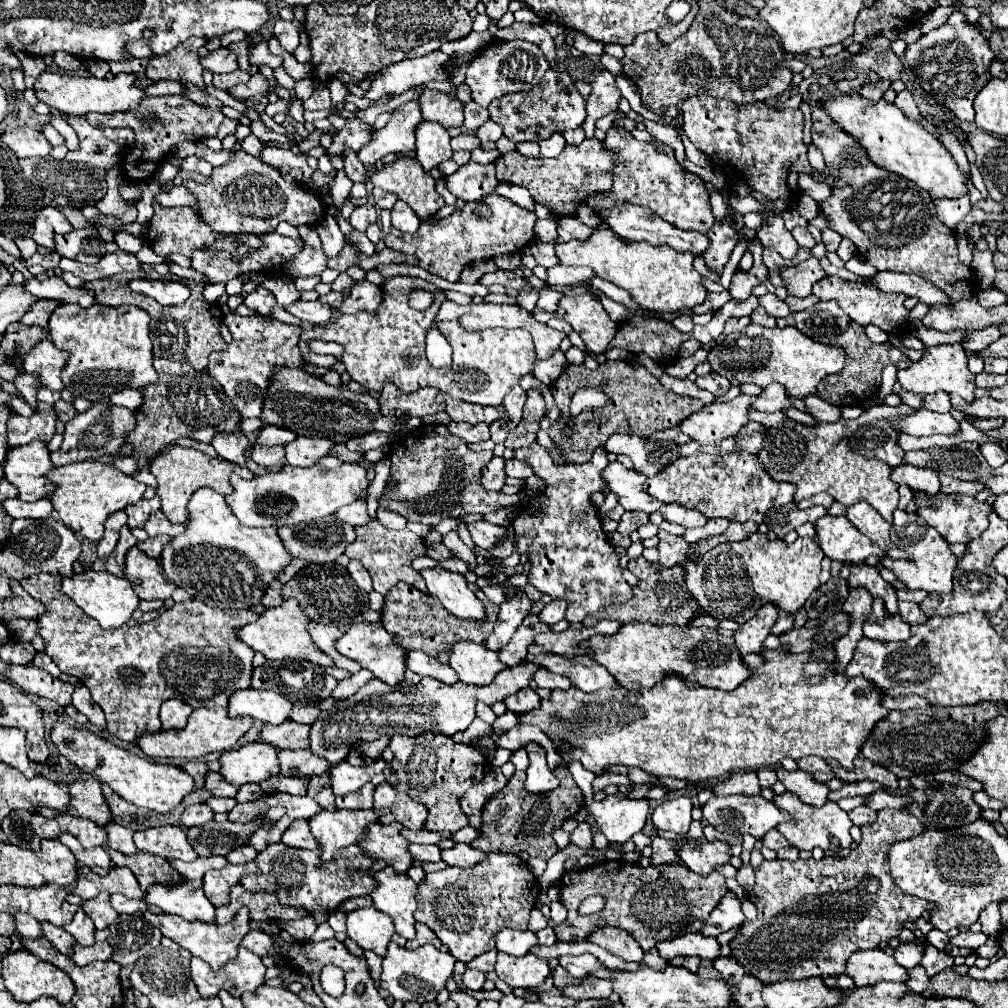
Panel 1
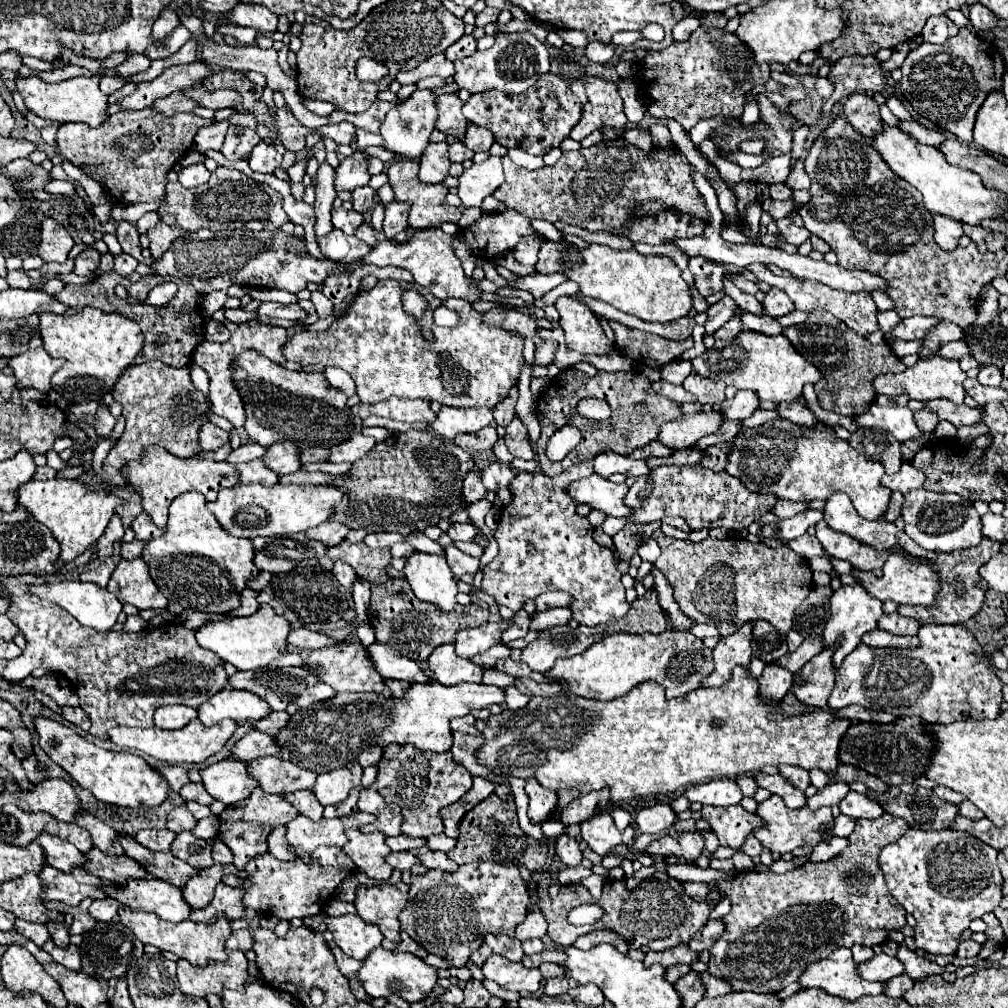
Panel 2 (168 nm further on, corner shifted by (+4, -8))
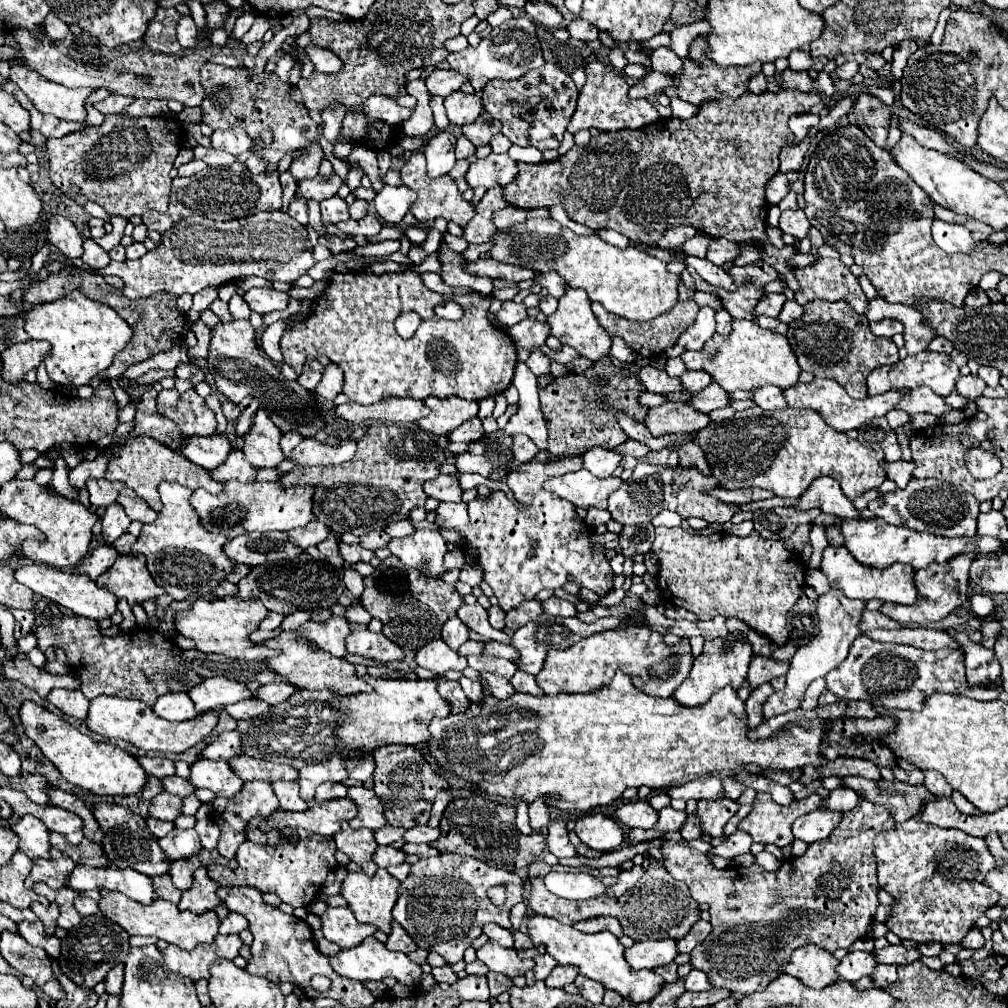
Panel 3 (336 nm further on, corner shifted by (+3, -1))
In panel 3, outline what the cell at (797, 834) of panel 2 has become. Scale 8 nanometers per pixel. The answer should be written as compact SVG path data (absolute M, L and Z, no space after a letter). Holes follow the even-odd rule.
M758 793L752 803L752 811L738 823L738 829L746 831L756 843L762 845L768 843L774 843L778 847L790 845L794 841L790 833L790 825L798 817L818 809L820 801L822 797L814 793L806 799L792 801L790 805L778 805L770 801L768 793Z

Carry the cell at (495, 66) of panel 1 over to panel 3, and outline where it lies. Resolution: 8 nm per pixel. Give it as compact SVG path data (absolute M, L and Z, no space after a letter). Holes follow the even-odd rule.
M518 17L518 19L510 19L510 21L502 23L500 27L496 27L490 33L490 37L486 37L478 43L478 47L466 47L464 51L450 53L448 63L450 63L452 69L466 73L470 77L470 83L478 91L490 79L514 81L514 79L522 77L522 73L542 67L544 59L542 59L542 51L540 51L540 45L538 45L534 23L528 17Z

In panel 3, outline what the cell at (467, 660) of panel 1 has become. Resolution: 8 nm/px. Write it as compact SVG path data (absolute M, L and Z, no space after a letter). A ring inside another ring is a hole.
M434 639L434 641L426 643L416 653L416 663L418 663L418 667L428 669L436 675L444 675L448 671L464 671L468 667L466 657L452 651L448 645L444 645L442 639Z

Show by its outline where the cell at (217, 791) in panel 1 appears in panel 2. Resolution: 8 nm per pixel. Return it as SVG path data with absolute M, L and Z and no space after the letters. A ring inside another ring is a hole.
M189 782L187 786L183 786L181 788L181 796L183 796L183 800L185 802L189 802L189 800L195 800L195 802L199 802L199 804L213 804L213 798L211 798L211 794L209 792L205 792L205 786L203 784L195 784L195 782Z

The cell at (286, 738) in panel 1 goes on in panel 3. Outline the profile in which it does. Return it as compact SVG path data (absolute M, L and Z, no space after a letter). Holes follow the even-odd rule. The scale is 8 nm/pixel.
M226 731L212 737L200 753L202 759L210 761L230 761L236 755L240 755L240 733L236 731Z

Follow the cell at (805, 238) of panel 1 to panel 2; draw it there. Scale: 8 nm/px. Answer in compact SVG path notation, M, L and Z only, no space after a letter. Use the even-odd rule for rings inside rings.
M781 218L781 220L777 220L775 224L777 224L781 236L783 236L789 244L793 244L793 246L801 246L801 244L809 238L807 228L797 228L797 226L795 226L791 220L787 220L787 218Z

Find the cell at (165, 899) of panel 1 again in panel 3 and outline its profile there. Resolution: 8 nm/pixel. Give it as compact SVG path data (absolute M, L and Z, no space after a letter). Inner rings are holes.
M76 865L68 875L66 885L74 891L120 891L130 899L150 905L156 899L150 877L134 869L114 869L114 867L88 867Z

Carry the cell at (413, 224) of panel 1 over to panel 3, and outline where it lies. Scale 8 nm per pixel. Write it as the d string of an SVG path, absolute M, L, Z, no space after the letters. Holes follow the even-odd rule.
M384 185L374 199L374 207L386 223L398 225L414 201L416 201L416 193L406 185L400 187Z

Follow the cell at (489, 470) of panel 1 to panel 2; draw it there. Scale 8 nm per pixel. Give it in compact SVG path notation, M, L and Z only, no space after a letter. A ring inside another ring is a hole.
M471 470L469 476L465 476L463 488L465 488L465 502L467 502L467 504L473 504L473 502L483 500L483 498L487 496L487 488L485 488L483 482L481 482L479 470Z

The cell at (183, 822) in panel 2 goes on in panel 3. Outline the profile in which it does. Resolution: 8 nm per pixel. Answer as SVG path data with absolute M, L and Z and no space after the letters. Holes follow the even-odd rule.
M162 791L152 799L150 817L164 819L164 821L174 821L178 815L182 815L182 797L172 795L168 791Z

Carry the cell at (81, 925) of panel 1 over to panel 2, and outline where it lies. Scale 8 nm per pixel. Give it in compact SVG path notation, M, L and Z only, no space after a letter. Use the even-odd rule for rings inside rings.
M71 914L65 916L65 922L49 922L49 924L47 924L47 928L49 928L51 936L53 936L53 942L55 942L57 946L61 946L61 948L67 948L67 946L69 946L69 938L71 938L69 926L71 926L71 924L73 924L73 916L71 916Z

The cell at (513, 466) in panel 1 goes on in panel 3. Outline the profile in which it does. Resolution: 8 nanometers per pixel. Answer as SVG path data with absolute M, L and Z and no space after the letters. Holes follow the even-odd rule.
M502 429L484 433L484 439L470 443L468 451L454 455L454 465L460 473L478 473L486 479L506 477L512 461L512 437Z

